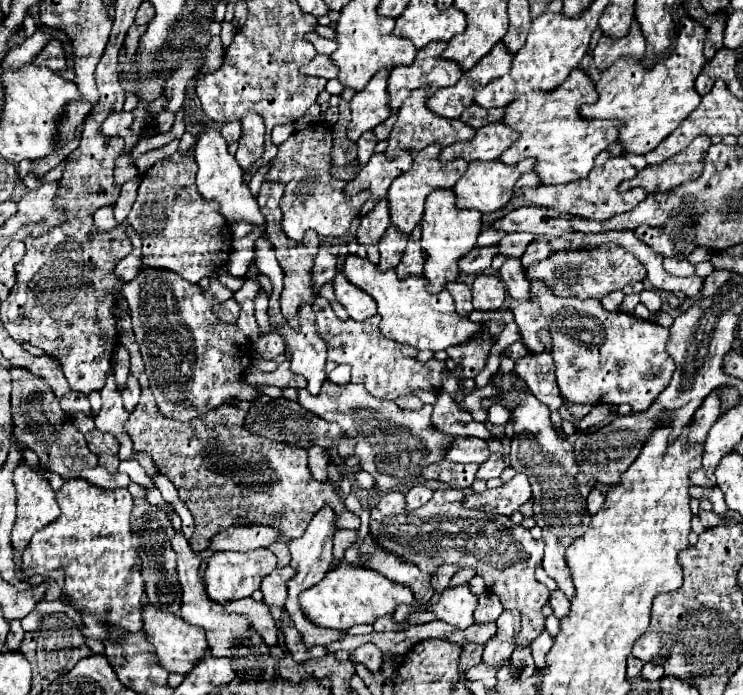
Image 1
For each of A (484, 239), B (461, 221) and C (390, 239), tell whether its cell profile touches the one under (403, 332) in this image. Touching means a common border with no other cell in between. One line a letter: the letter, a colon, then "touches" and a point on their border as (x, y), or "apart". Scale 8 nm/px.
A: apart
B: touches (428, 286)
C: touches (385, 268)

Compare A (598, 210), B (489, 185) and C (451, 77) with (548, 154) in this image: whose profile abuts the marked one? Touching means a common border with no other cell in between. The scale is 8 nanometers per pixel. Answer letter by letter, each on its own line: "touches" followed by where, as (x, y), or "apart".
A: touches (569, 182)
B: touches (520, 161)
C: apart

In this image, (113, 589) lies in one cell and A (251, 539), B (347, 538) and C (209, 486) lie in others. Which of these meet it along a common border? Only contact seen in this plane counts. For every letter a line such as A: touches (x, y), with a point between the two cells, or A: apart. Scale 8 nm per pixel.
A: apart
B: apart
C: apart

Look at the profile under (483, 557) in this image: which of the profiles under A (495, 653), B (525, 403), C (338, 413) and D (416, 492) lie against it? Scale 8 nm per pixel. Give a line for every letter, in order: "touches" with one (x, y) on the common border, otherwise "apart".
A: touches (520, 621)
B: touches (543, 550)
C: touches (390, 490)
D: touches (416, 507)

